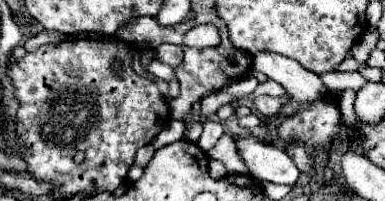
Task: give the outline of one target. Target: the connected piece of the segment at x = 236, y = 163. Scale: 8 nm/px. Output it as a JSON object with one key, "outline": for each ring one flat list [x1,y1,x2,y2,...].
{"outline":[[223,134,217,144,207,152,209,158,213,160,219,160,225,164,225,168,231,172,231,174,247,174,245,166,241,166,241,160,237,158,237,152,235,152,235,140,229,136,229,134]]}

